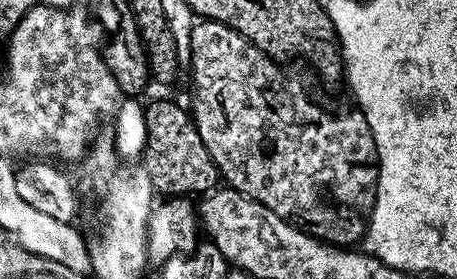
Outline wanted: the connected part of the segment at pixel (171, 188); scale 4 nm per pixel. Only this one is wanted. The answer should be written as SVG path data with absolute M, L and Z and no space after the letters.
M153 101L145 105L145 118L147 143L143 154L143 172L154 190L158 194L169 193L165 195L208 194L218 184L219 174L211 159L211 151L207 151L207 147L203 147L203 139L199 139L190 110L173 101Z

